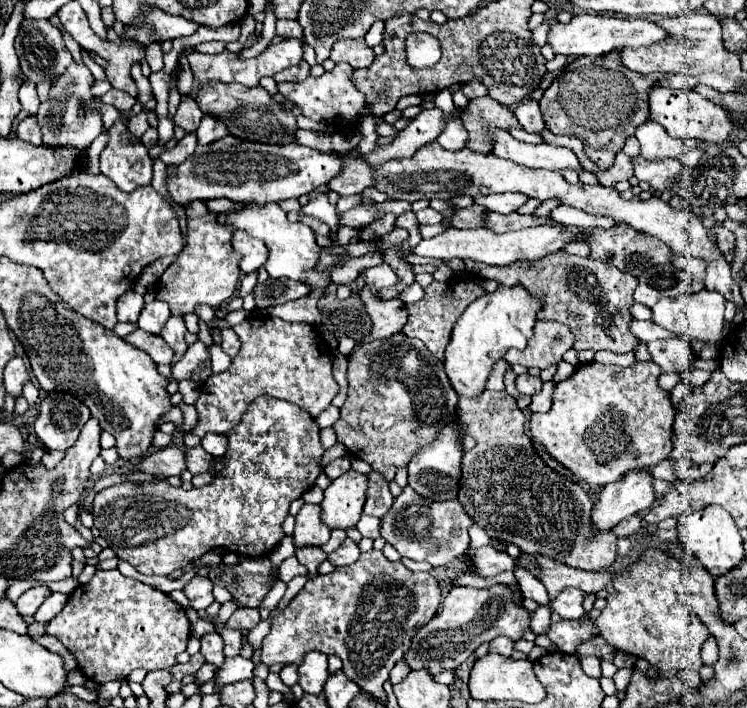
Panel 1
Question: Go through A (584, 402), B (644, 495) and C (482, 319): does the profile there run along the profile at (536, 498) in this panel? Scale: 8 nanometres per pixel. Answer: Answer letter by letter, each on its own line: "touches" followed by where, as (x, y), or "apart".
A: touches (531, 437)
B: touches (593, 523)
C: touches (472, 398)

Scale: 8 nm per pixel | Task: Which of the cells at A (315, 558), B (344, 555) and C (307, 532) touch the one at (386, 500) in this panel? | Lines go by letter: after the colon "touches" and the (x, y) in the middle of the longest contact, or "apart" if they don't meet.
A: apart
B: apart
C: apart

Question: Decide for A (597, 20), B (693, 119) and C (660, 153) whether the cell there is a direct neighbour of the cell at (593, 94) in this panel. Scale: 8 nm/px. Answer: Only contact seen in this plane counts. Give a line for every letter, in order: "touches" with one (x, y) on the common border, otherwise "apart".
A: touches (598, 55)
B: touches (648, 100)
C: touches (640, 124)

